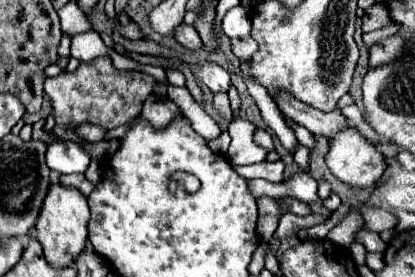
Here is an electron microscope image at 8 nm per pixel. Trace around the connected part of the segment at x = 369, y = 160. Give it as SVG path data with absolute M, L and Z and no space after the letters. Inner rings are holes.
M354 126L340 130L330 140L326 164L340 182L352 188L374 186L386 168L384 156Z

